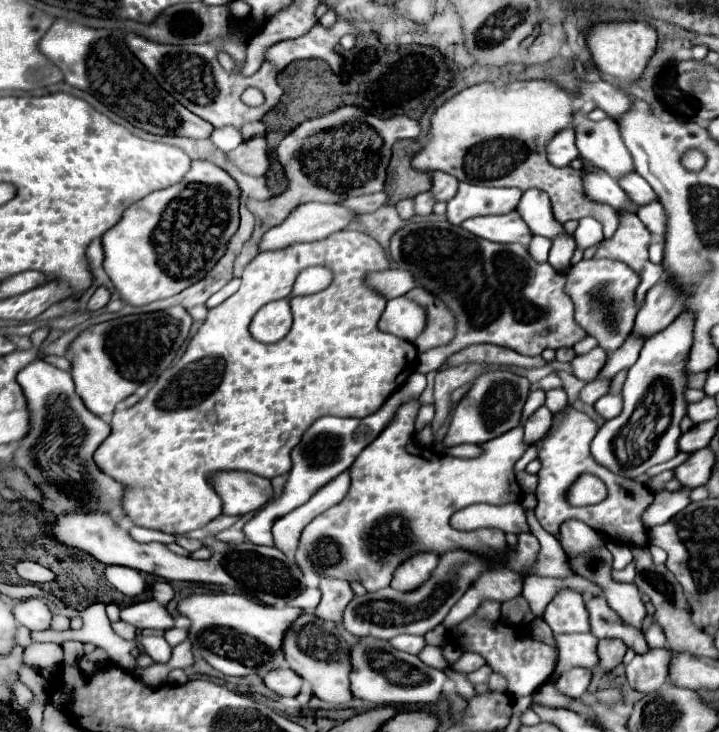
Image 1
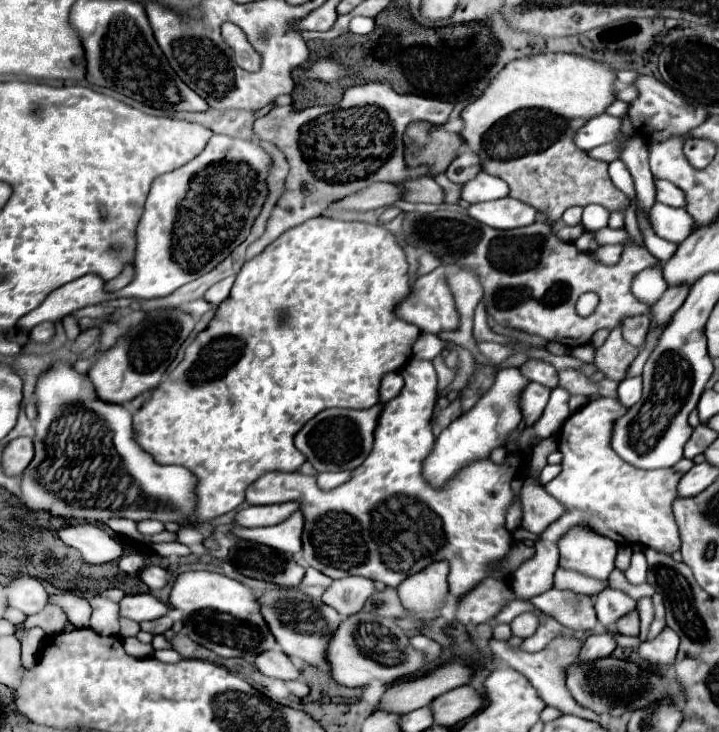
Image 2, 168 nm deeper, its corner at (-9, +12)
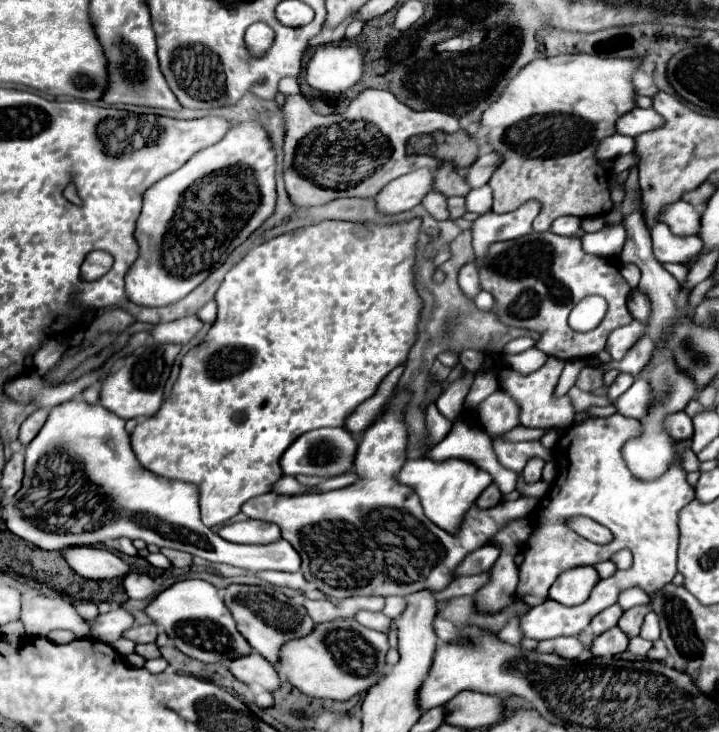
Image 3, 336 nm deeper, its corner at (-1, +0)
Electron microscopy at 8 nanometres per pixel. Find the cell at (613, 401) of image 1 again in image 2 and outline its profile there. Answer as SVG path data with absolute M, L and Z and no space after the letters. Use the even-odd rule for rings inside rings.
M637 376L637 378L625 378L619 384L617 392L619 392L619 400L621 400L621 404L625 404L625 408L637 404L639 398L641 398L641 376Z

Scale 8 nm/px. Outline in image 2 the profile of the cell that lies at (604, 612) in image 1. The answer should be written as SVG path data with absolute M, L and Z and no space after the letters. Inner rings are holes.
M605 588L595 596L595 610L597 610L597 620L609 628L609 624L615 624L621 616L627 612L635 610L635 600L629 598L625 592L615 590L615 588Z

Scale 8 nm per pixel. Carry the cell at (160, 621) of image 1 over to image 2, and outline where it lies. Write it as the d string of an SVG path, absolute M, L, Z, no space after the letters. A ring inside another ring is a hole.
M133 594L133 596L125 596L121 602L121 616L135 620L135 622L143 622L143 620L155 620L161 618L169 612L169 606L163 604L159 598L155 598L153 594Z

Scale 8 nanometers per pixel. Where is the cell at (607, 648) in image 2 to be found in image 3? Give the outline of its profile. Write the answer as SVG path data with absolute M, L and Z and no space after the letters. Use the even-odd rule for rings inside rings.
M615 626L595 638L591 646L591 654L593 656L615 656L615 654L625 652L627 646L629 646L629 638L625 636L625 632L621 632L619 626Z

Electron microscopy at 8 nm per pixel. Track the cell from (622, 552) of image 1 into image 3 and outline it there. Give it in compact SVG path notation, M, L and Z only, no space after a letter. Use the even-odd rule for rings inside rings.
M629 588L629 590L623 590L623 592L619 594L619 606L621 606L623 610L629 610L629 608L633 608L633 606L637 606L637 604L649 604L649 596L647 596L643 590L639 590L639 588Z

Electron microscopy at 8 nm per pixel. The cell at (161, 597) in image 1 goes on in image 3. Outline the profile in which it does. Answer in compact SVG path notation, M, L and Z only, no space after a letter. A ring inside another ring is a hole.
M127 574L125 580L123 580L123 586L125 586L125 592L129 594L129 598L135 598L135 600L143 600L143 598L149 598L155 594L155 588L153 588L153 580L145 574Z

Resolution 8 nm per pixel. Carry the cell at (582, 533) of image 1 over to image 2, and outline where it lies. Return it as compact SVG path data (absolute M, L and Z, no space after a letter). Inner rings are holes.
M573 526L559 540L559 566L605 580L613 572L617 544L589 526Z

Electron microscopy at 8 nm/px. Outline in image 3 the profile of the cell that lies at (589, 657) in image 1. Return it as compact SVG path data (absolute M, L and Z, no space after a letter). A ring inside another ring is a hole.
M637 636L637 638L631 638L631 642L629 642L629 652L631 654L635 654L635 656L639 656L639 658L645 658L647 656L647 652L651 650L651 646L653 646L653 642L649 642L649 640L645 640L645 638L641 638L641 636Z

